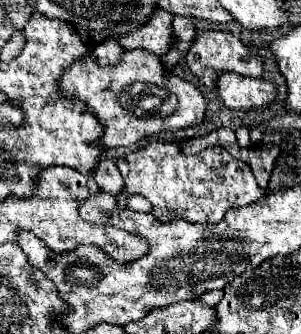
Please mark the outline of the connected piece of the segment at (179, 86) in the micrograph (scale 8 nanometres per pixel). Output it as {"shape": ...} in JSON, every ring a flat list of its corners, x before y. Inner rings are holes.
{"shape":[[130,50,124,52,124,60,112,68,100,68,96,64,96,54,88,52,70,64,58,86,60,96,72,96,84,100,88,104,88,112,104,124,104,136,100,136,100,144,104,148,120,148,130,146,144,136,160,134,160,132,178,132,200,124,206,112,206,98,200,90,178,78,164,78,164,68,160,58,148,50]]}

